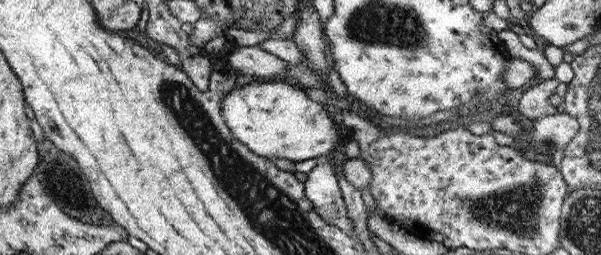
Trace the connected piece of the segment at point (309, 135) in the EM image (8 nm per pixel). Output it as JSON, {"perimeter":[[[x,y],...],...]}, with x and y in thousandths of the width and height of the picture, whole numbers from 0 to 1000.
{"perimeter":[[[434,314],[391,345],[371,380],[371,467],[384,529],[426,608],[448,627],[536,627],[564,576],[571,525],[534,400],[519,396],[501,337]]]}

